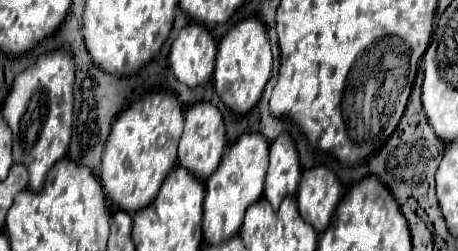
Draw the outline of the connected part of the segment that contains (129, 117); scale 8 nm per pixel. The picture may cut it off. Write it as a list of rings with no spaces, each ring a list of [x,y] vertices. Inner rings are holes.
[[[155,92],[131,104],[113,122],[101,164],[101,184],[107,198],[119,208],[133,214],[155,200],[159,186],[169,170],[177,164],[177,144],[183,132],[183,106],[175,94]]]

